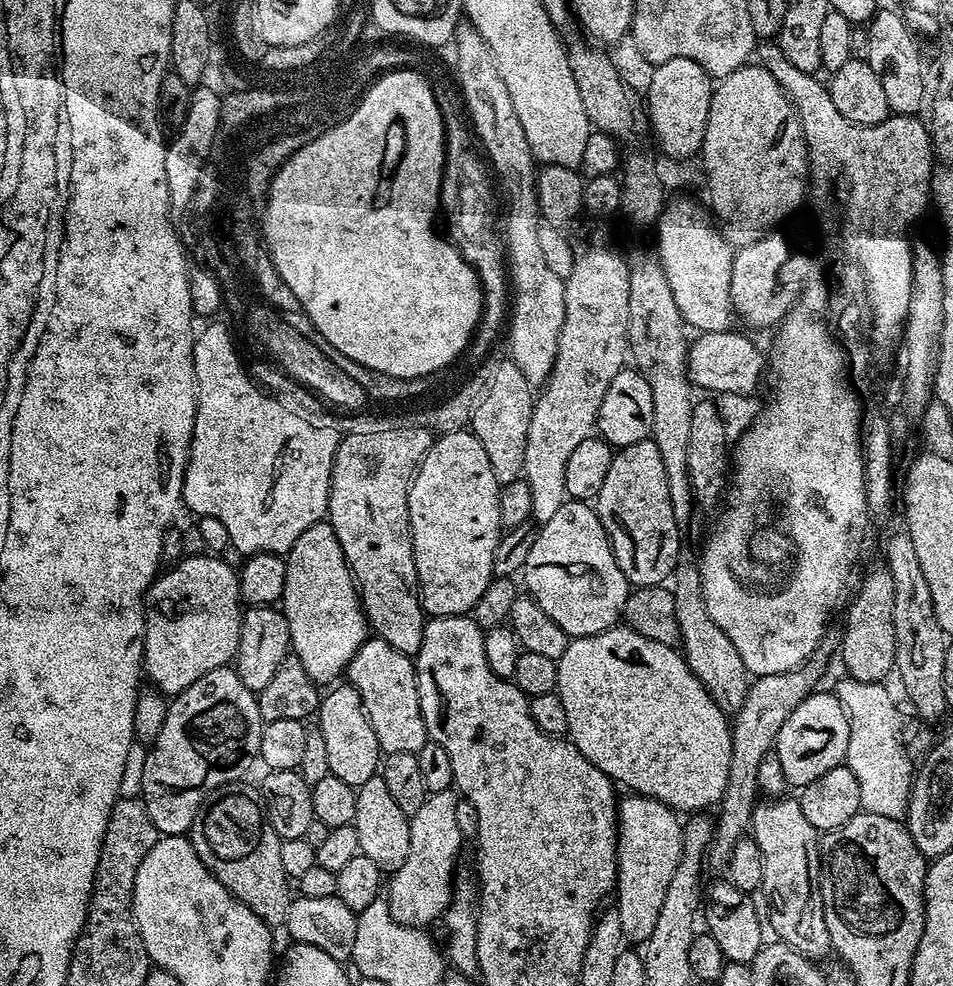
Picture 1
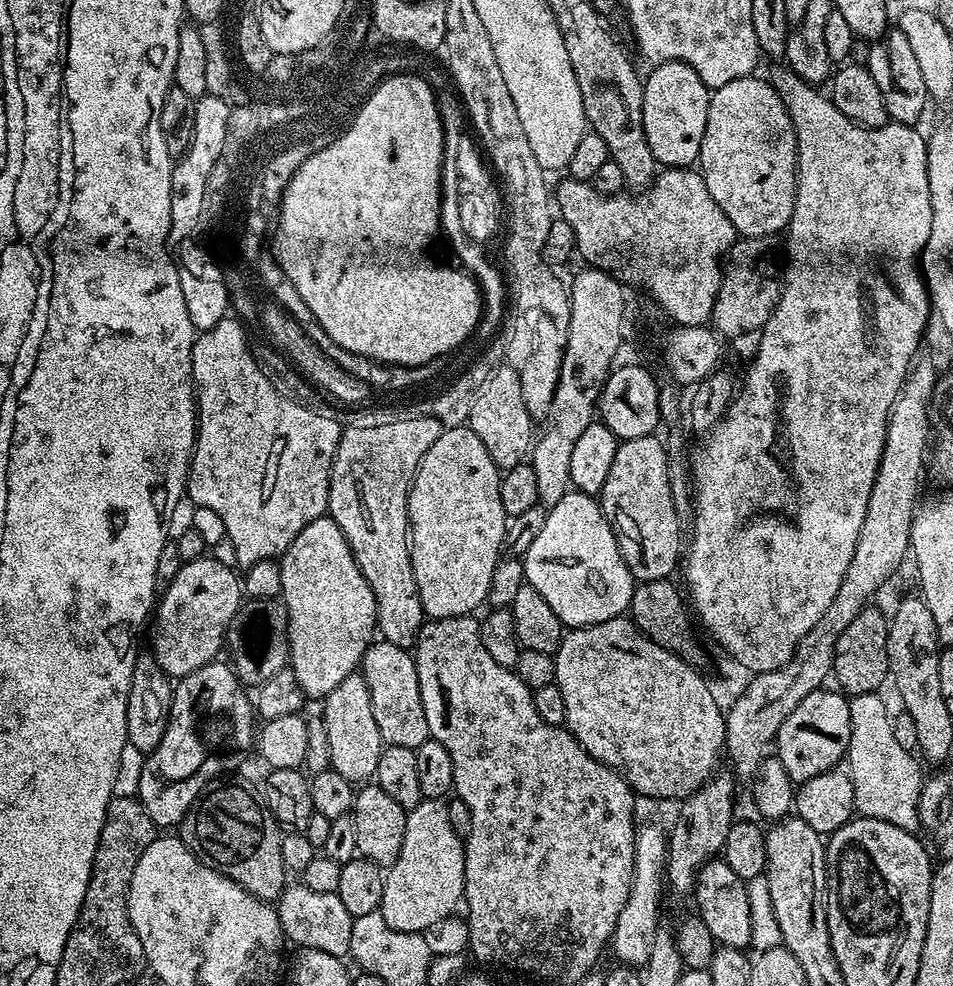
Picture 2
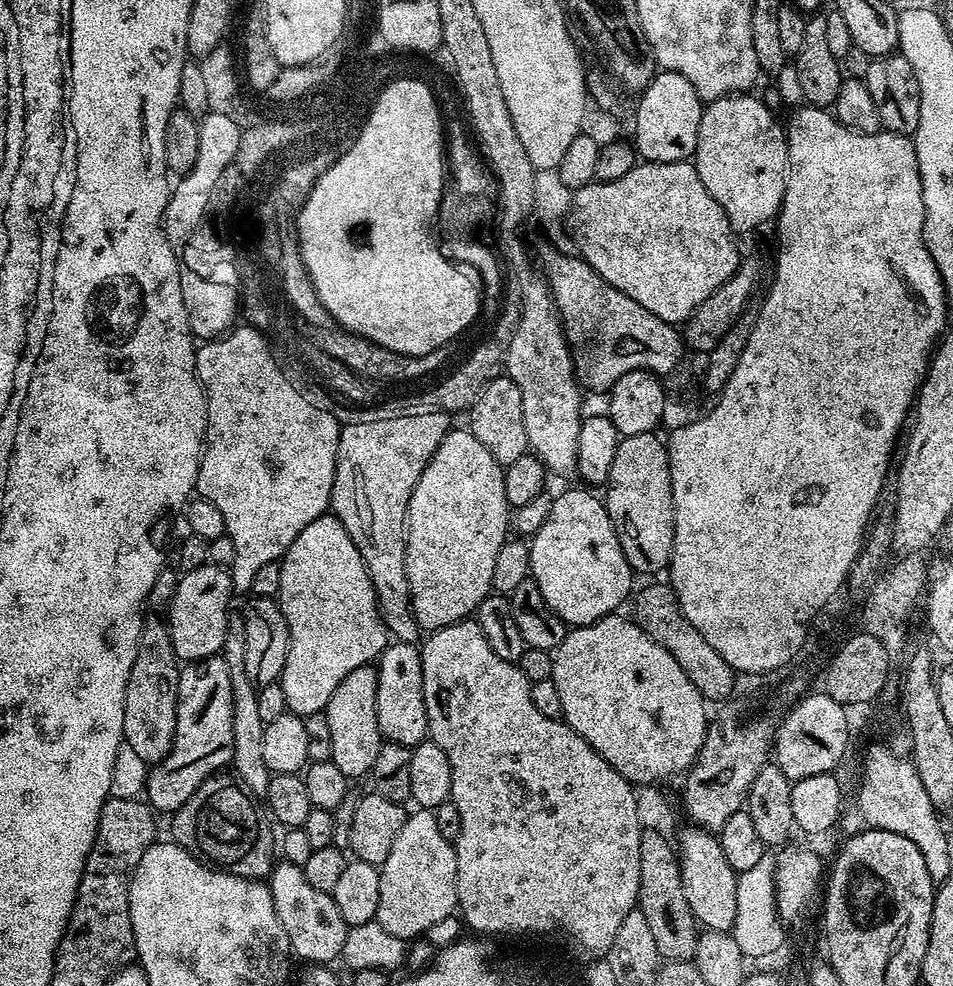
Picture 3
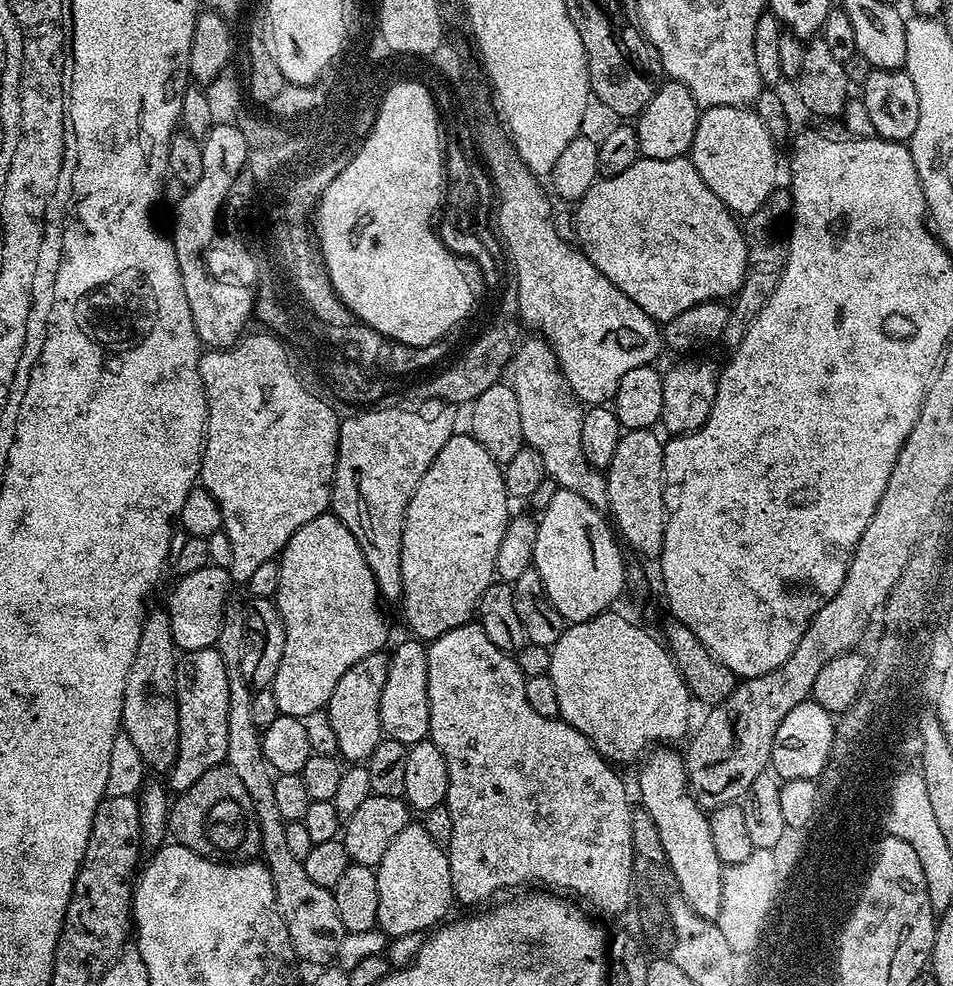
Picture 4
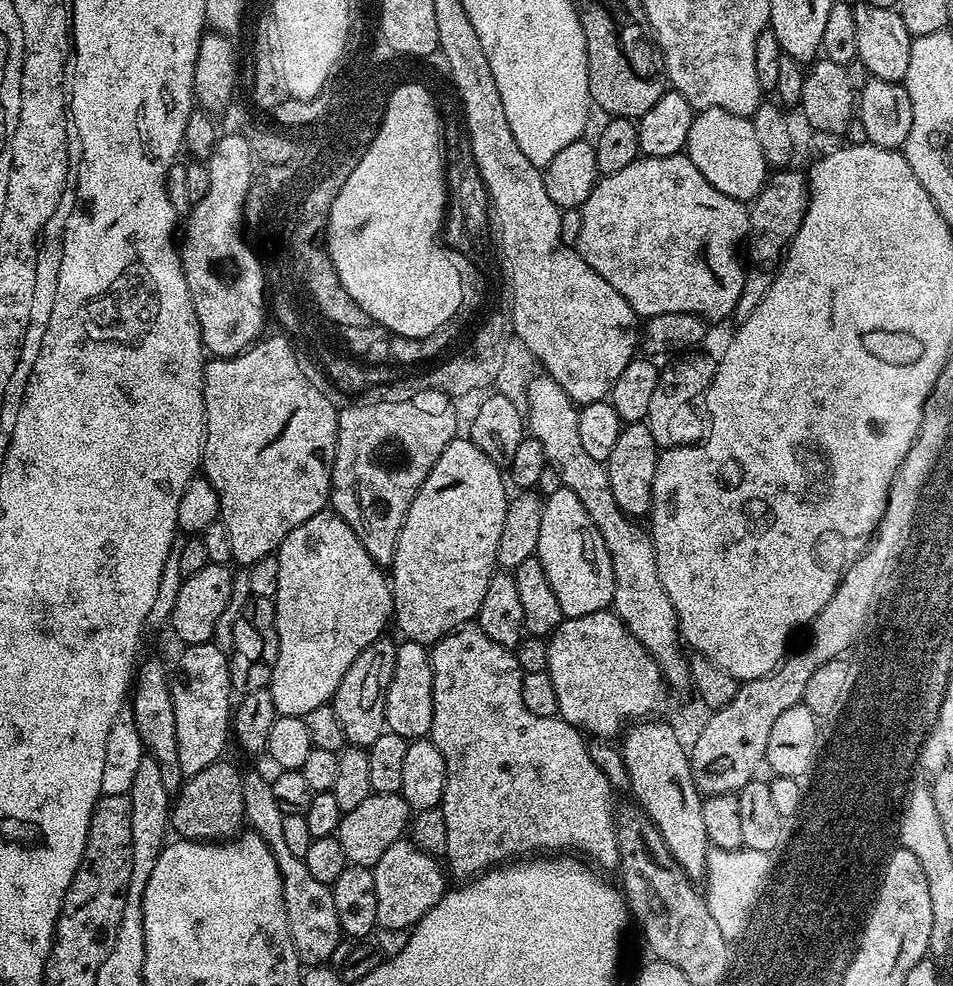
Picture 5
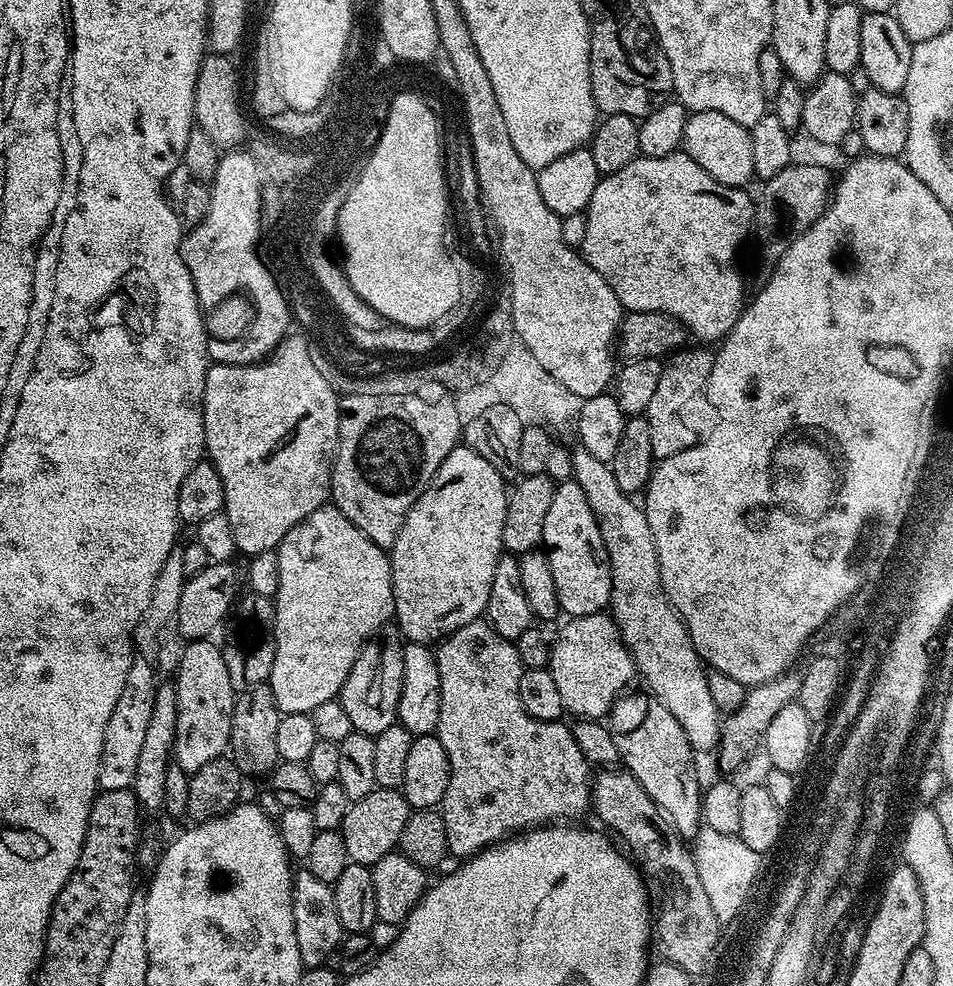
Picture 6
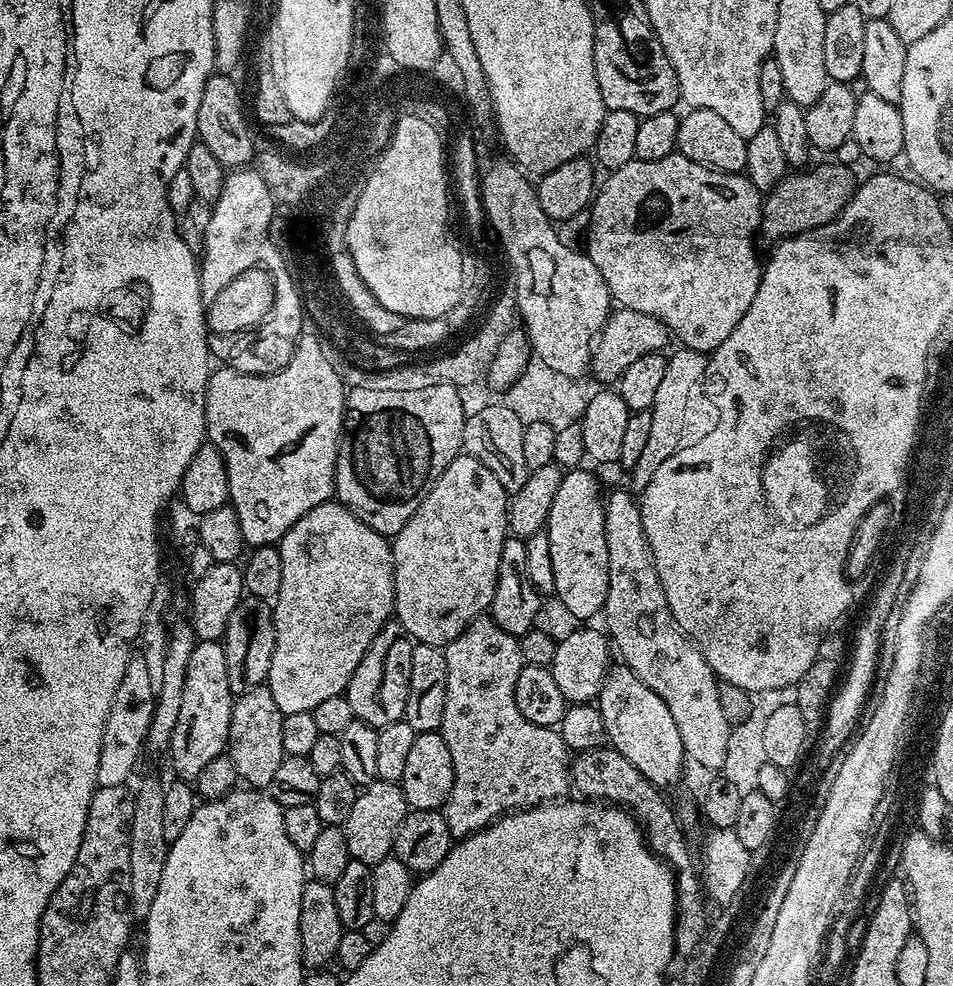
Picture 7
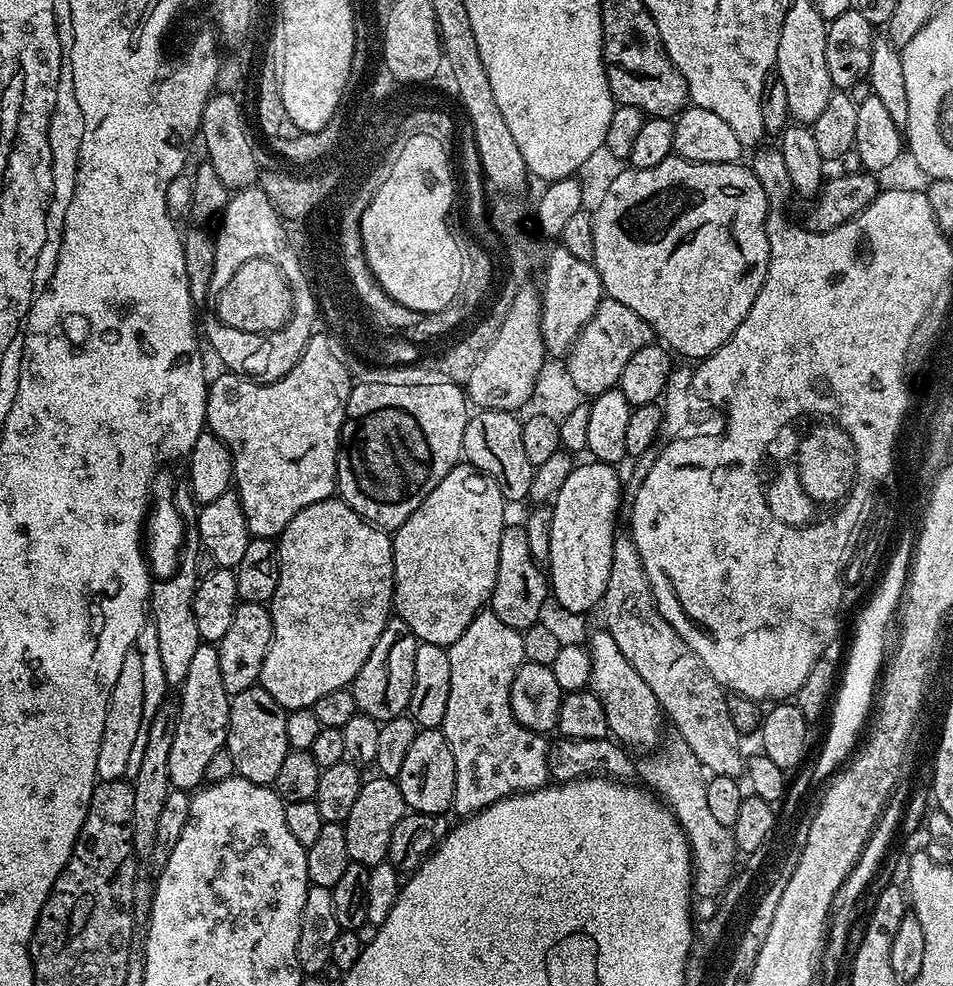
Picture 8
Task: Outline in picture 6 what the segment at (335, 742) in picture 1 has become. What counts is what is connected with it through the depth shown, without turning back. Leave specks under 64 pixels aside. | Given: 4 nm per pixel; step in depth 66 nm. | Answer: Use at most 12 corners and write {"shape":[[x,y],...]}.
{"shape":[[366,641],[338,699],[355,731],[397,723],[405,643]]}

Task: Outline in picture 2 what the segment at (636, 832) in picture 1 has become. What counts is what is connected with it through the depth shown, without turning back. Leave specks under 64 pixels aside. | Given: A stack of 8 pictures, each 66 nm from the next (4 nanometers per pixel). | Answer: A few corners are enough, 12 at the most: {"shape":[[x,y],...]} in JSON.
{"shape":[[641,827],[610,952],[645,967],[660,932],[666,832]]}

